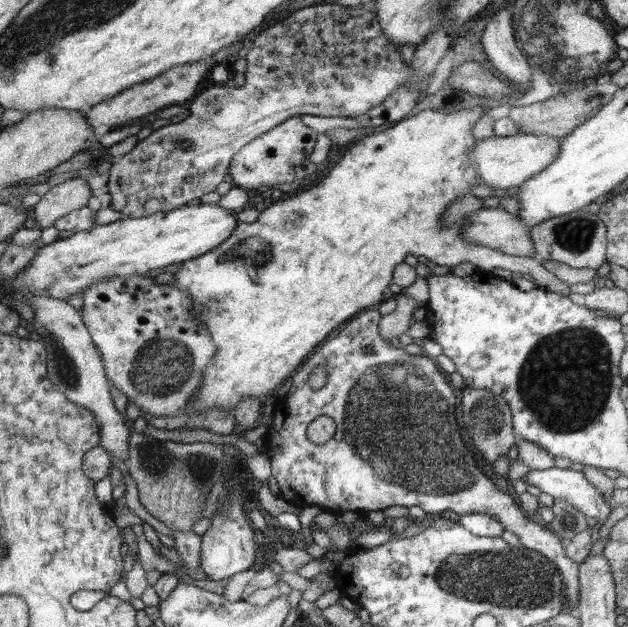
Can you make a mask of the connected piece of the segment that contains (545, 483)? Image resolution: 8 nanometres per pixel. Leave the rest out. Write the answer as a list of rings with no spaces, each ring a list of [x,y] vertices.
[[[553,466],[530,470],[523,477],[528,485],[539,487],[541,492],[551,495],[555,500],[568,501],[593,523],[603,525],[612,511],[603,494],[597,492],[597,488],[585,478],[582,471]]]

